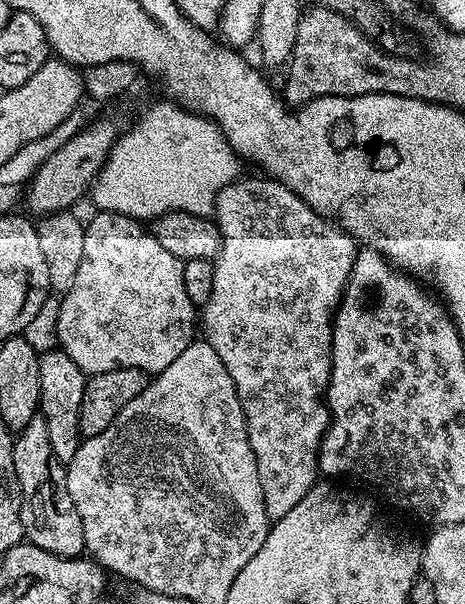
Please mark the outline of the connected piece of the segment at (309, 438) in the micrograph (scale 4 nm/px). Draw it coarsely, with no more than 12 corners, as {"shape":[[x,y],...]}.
{"shape":[[238,178],[202,336],[266,514],[318,480],[332,317],[358,245]]}

